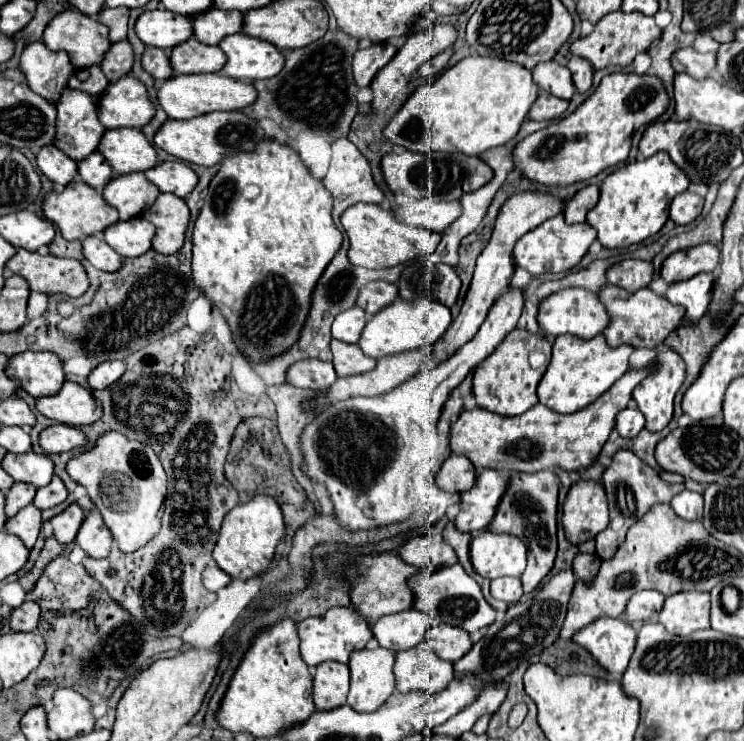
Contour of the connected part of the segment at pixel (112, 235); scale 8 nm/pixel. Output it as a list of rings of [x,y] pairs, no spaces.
[[[135,216],[133,220],[119,220],[119,224],[111,224],[111,228],[105,228],[101,236],[117,254],[133,258],[145,254],[151,248],[155,228],[143,216]]]

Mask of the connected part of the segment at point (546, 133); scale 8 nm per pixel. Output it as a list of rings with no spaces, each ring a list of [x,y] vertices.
[[[609,74],[573,114],[521,140],[513,148],[515,168],[521,170],[523,178],[547,188],[589,180],[601,170],[623,162],[629,156],[635,128],[651,124],[665,112],[667,104],[669,96],[659,78],[647,74]]]

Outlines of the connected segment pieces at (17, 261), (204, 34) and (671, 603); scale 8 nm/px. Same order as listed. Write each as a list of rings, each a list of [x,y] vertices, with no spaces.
[[[17,250],[17,254],[7,262],[7,270],[25,278],[33,292],[61,292],[77,298],[89,288],[83,266],[71,258],[57,258],[51,254],[39,256],[37,252]]]
[[[209,8],[193,16],[193,36],[203,44],[219,44],[221,38],[241,32],[241,24],[243,24],[241,12]]]
[[[679,592],[665,600],[659,622],[679,636],[709,628],[709,592]]]

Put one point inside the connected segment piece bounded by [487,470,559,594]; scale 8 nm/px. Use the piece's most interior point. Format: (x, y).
(528, 510)

